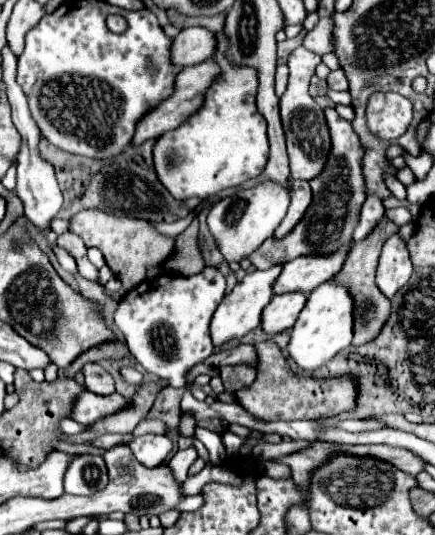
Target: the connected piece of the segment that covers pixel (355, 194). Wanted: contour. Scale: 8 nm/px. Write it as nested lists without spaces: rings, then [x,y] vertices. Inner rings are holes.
[[[328,107],[324,113],[332,135],[332,151],[324,173],[320,173],[314,181],[310,181],[314,199],[306,215],[290,231],[290,235],[286,235],[282,241],[272,237],[266,239],[248,257],[256,269],[270,269],[274,265],[284,265],[286,261],[292,261],[300,255],[332,255],[342,245],[352,243],[352,231],[358,225],[362,201],[366,201],[366,193],[362,189],[362,169],[360,169],[360,159],[364,155],[364,149],[356,133],[352,133],[352,125],[346,119],[342,119],[332,107]]]

